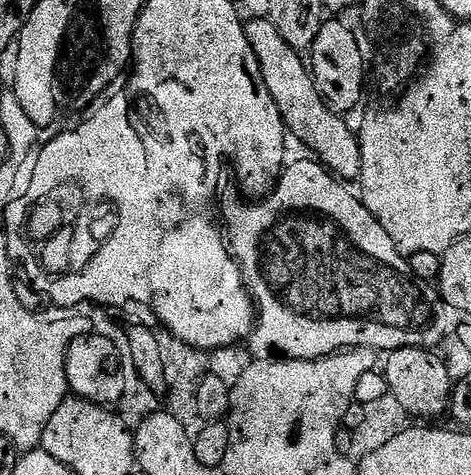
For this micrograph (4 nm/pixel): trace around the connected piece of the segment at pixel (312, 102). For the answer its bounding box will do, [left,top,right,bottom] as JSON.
[244,17,361,180]

